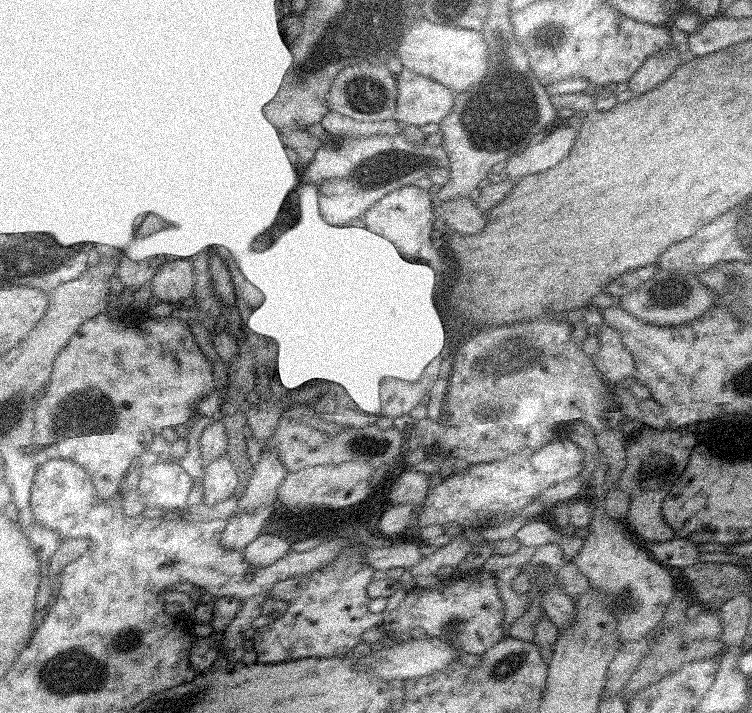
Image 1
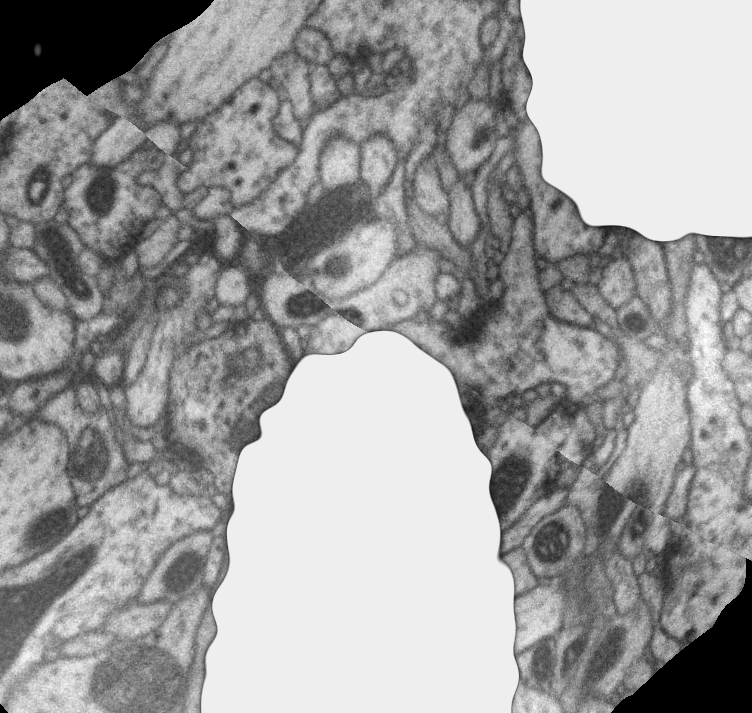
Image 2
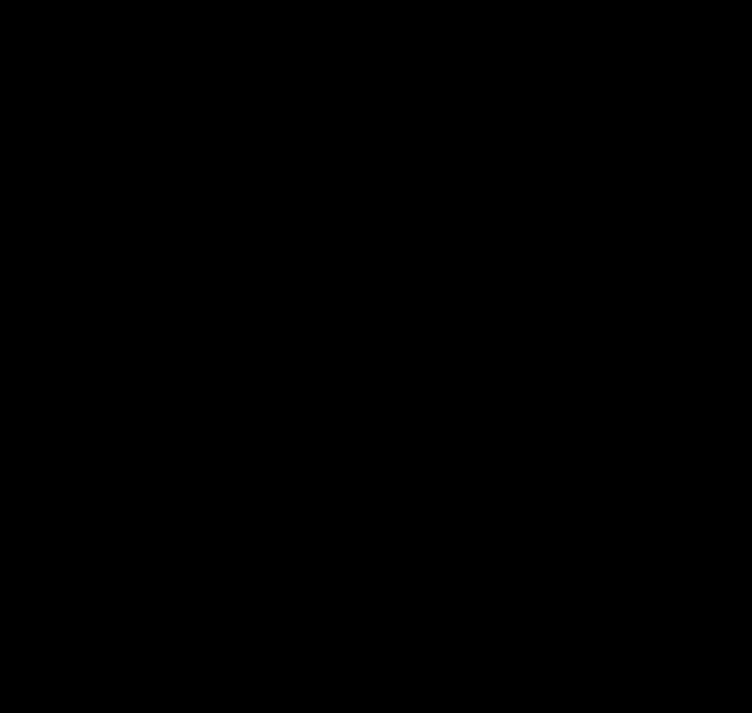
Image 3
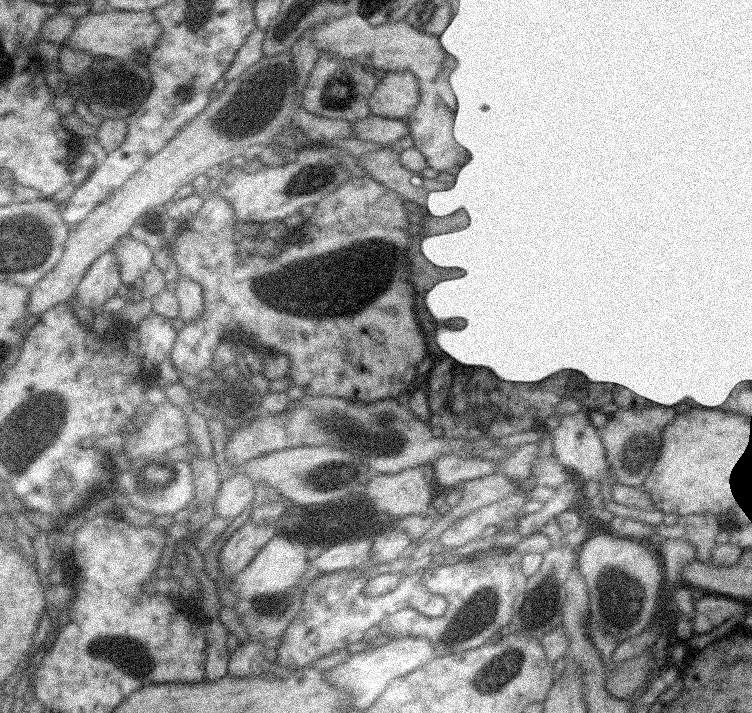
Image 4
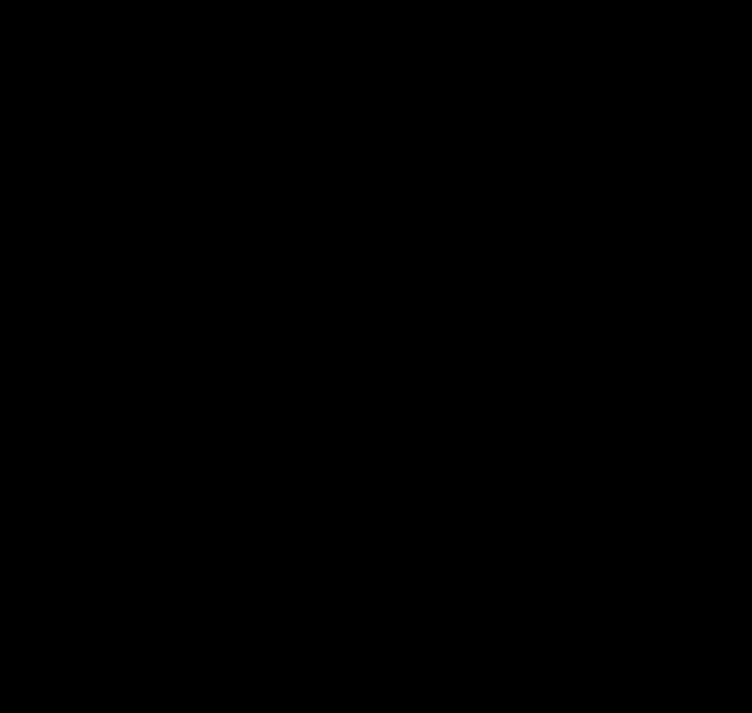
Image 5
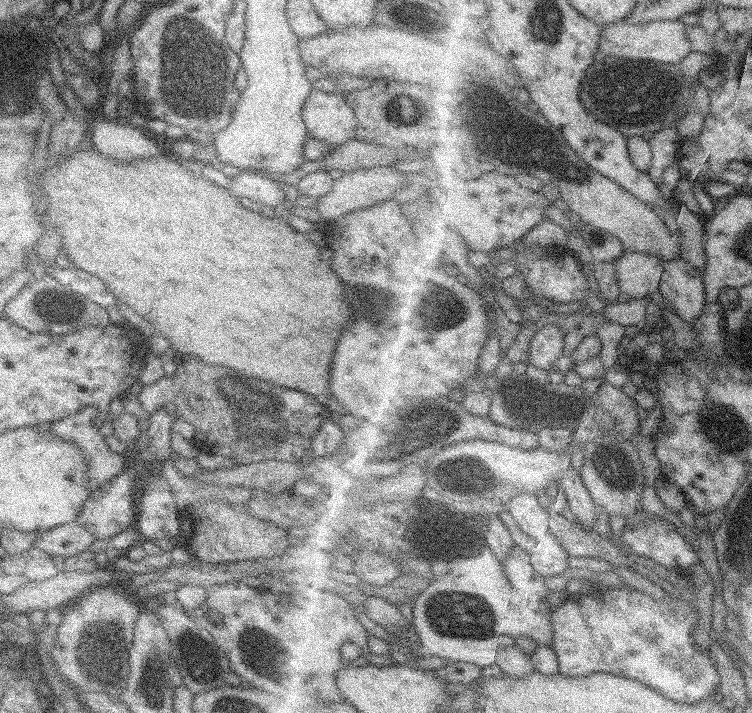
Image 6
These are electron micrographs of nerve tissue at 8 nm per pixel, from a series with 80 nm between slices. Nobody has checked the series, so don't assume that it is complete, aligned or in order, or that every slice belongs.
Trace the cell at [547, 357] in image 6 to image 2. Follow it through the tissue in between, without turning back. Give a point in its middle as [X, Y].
[562, 306]

